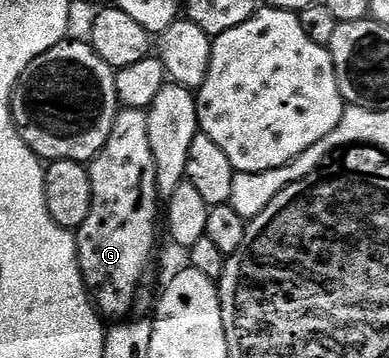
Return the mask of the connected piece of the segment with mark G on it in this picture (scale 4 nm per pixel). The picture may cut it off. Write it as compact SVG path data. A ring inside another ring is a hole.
M122 108L117 114L117 122L99 155L88 166L91 179L93 202L91 215L76 230L77 262L89 289L98 313L102 318L125 319L130 316L133 304L141 293L141 284L153 269L157 257L157 221L159 225L159 194L155 159L151 155L151 143L147 135L147 113L143 109Z

